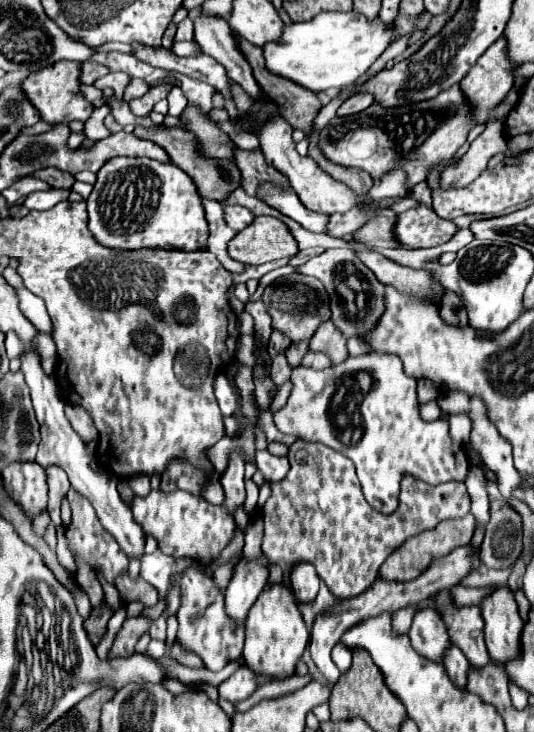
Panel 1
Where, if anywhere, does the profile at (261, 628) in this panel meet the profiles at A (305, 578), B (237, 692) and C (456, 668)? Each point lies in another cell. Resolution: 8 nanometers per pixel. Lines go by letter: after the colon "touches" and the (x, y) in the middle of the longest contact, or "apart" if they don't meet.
A: touches (294, 595)
B: touches (250, 669)
C: apart

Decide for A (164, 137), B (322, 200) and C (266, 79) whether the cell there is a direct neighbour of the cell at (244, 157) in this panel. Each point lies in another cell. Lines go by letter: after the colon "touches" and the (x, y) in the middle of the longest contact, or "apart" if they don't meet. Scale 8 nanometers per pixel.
A: touches (239, 172)
B: touches (274, 167)
C: apart

